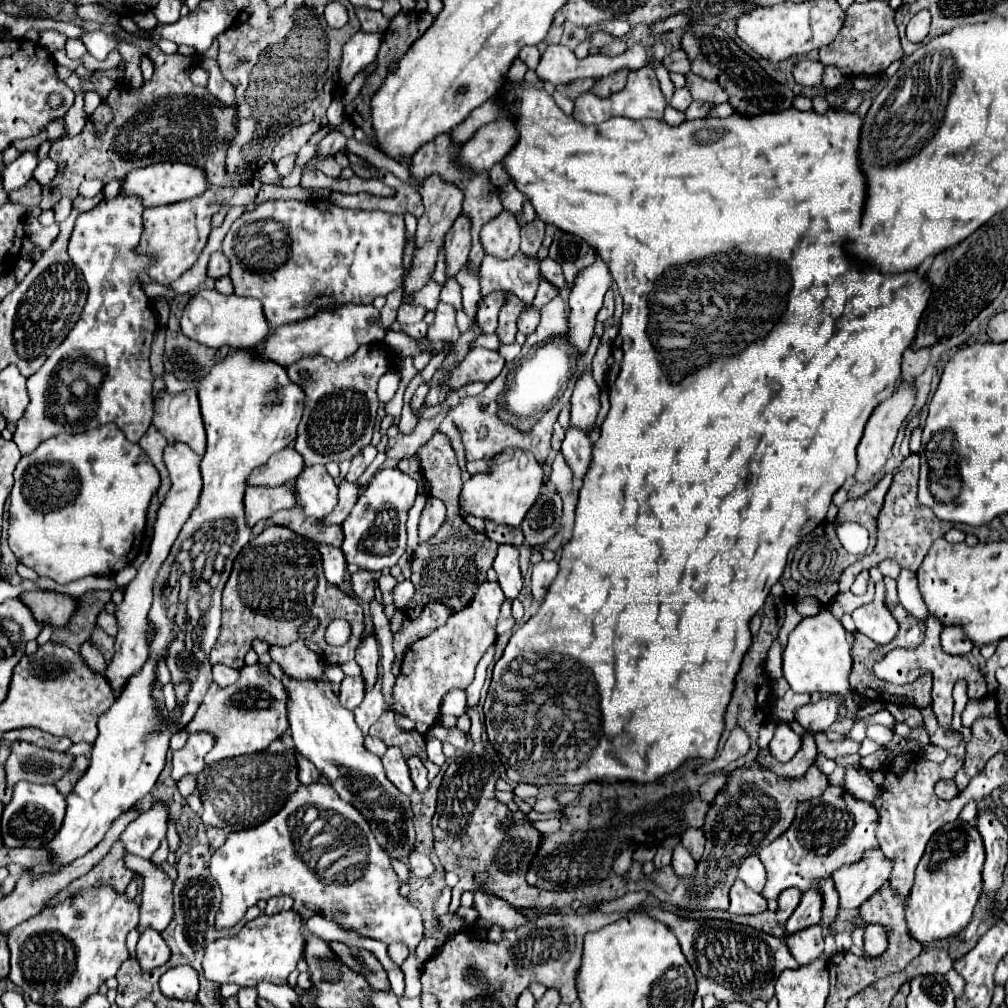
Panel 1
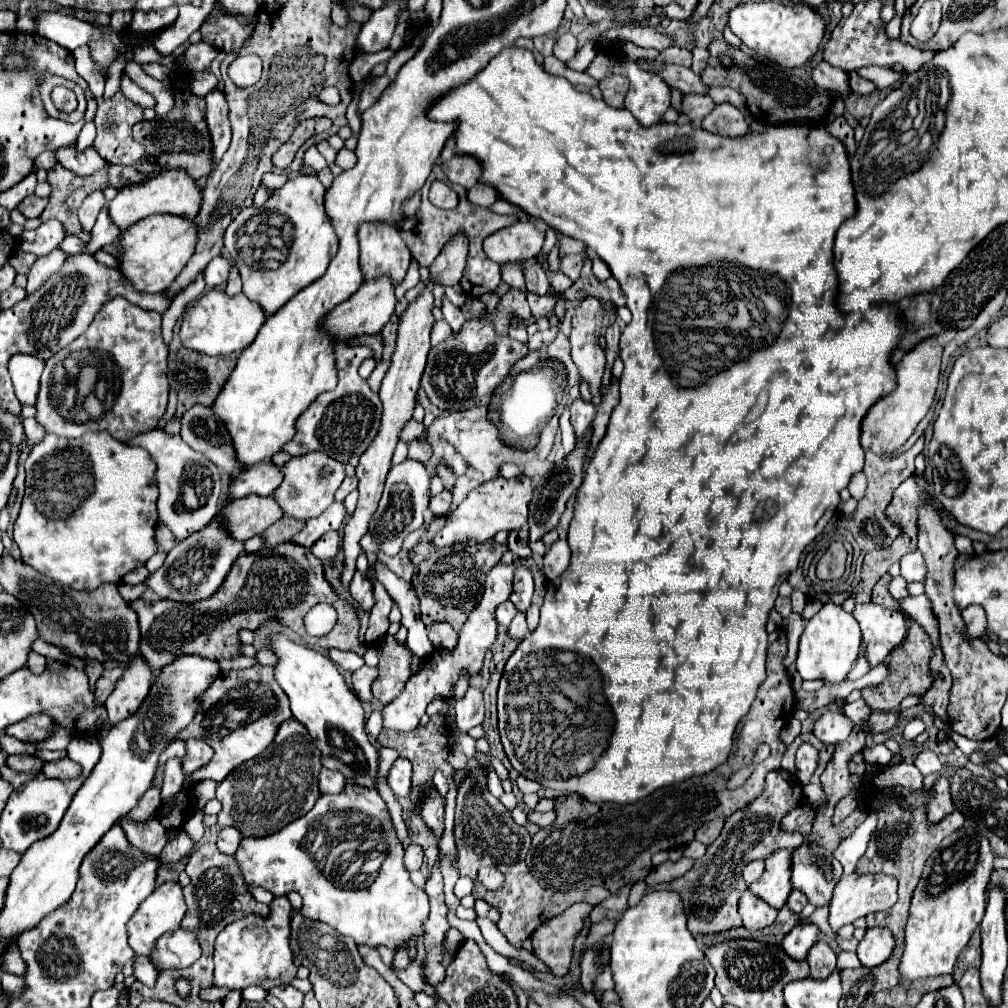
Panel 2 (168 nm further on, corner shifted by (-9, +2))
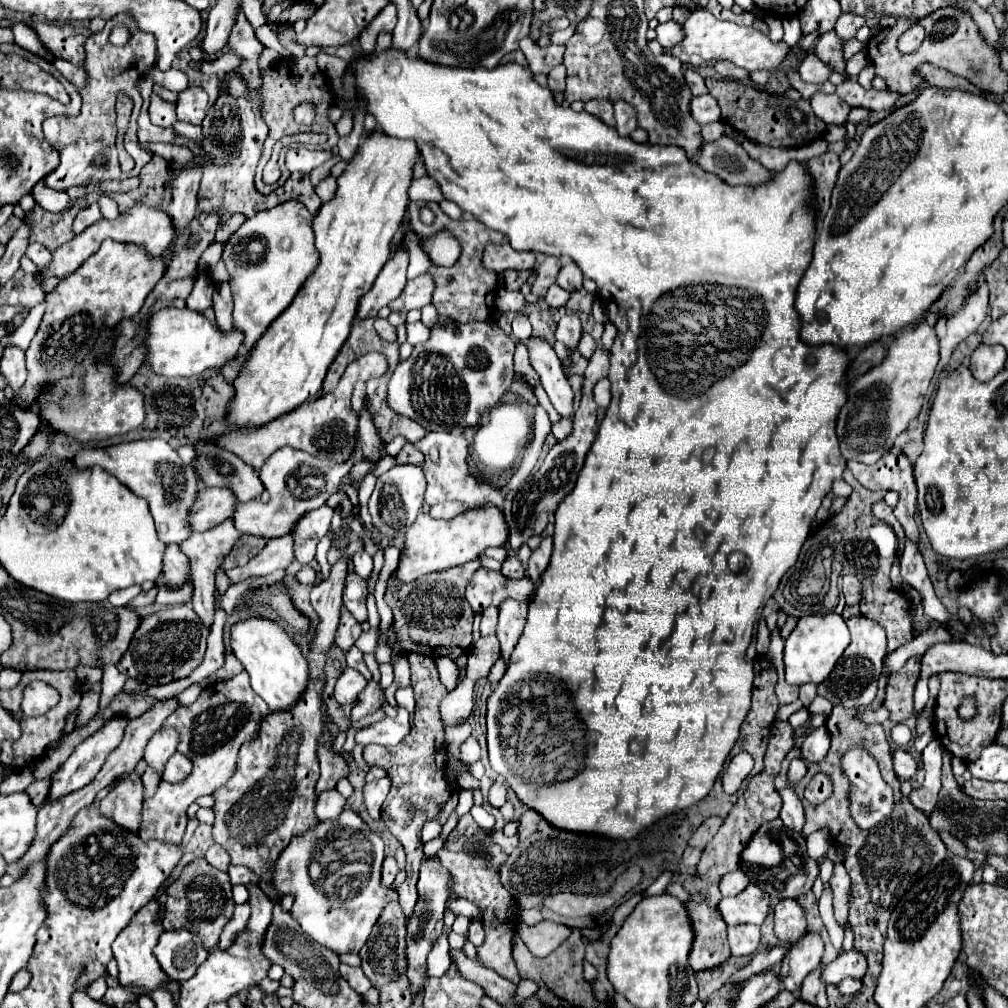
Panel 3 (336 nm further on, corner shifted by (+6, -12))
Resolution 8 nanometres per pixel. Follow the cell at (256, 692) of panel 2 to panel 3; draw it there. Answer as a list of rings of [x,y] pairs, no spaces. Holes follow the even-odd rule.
[[[242,672],[230,680],[212,682],[208,684],[198,700],[190,706],[176,708],[160,726],[160,732],[166,728],[174,728],[180,736],[178,752],[186,754],[194,770],[192,774],[180,782],[160,782],[158,790],[152,798],[144,800],[142,806],[142,824],[140,824],[140,838],[142,842],[158,840],[168,844],[178,844],[186,830],[186,810],[188,806],[206,794],[216,792],[220,786],[224,786],[238,766],[238,752],[240,746],[252,738],[256,738],[262,720],[270,714],[266,702],[252,690],[248,682],[248,674]]]

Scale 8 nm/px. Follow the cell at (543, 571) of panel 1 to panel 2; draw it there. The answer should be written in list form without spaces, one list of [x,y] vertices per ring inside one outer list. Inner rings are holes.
[[[559,538],[553,546],[549,546],[549,550],[543,556],[545,578],[555,580],[565,572],[567,566],[569,566],[569,546],[567,546],[567,540]]]

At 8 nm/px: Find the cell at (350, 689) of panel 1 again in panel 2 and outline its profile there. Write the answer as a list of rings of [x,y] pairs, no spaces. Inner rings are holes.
[[[363,666],[353,672],[351,684],[353,684],[353,690],[359,700],[373,700],[371,684],[375,682],[375,678],[377,678],[377,668],[371,668],[371,666]]]

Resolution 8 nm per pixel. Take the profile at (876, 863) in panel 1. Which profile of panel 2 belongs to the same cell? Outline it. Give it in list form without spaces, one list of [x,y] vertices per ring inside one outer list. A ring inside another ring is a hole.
[[[875,874],[875,876],[845,876],[841,882],[835,886],[831,904],[829,904],[829,926],[837,934],[841,926],[851,924],[853,920],[867,916],[871,912],[883,912],[891,908],[897,902],[897,880],[885,874]]]

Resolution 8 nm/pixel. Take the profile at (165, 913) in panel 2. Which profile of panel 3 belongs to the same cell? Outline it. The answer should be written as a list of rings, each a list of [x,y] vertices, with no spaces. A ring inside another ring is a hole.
[[[152,898],[152,902],[148,902],[146,906],[142,906],[132,922],[116,936],[114,944],[112,944],[112,952],[114,952],[114,958],[118,962],[118,970],[120,970],[120,984],[126,986],[126,984],[136,984],[136,986],[146,986],[150,990],[158,988],[164,980],[164,972],[160,970],[160,964],[156,962],[154,954],[152,954],[152,948],[156,946],[160,934],[164,932],[164,926],[162,926],[162,920],[160,920],[160,900],[158,898]]]

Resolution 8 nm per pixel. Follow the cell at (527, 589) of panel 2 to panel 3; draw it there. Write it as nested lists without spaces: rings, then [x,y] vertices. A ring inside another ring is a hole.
[[[506,598],[500,606],[500,618],[498,618],[498,628],[496,628],[496,636],[500,640],[500,648],[502,648],[502,656],[508,662],[522,630],[526,624],[526,610],[528,604],[526,602],[518,602],[512,598]]]

